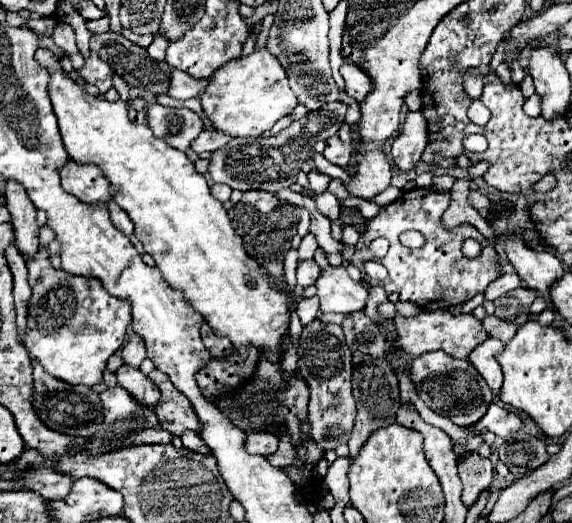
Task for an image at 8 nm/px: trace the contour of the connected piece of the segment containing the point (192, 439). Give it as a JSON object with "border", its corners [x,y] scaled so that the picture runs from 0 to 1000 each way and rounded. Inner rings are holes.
{"border":[[[322,824],[322,828],[315,832],[315,839],[318,839],[318,851],[322,851],[325,859],[332,859],[332,862],[357,866],[357,870],[364,870],[364,866],[367,866],[367,859],[364,859],[364,855],[360,855],[360,847],[346,836],[346,828],[343,828],[343,824]]]}

